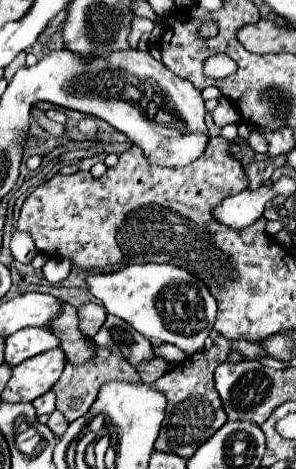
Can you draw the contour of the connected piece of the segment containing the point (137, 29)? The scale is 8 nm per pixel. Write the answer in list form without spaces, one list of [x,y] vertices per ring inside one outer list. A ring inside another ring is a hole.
[[[137,17],[131,23],[131,32],[129,34],[129,45],[136,48],[140,41],[141,35],[151,33],[155,27],[155,23],[147,18]]]

